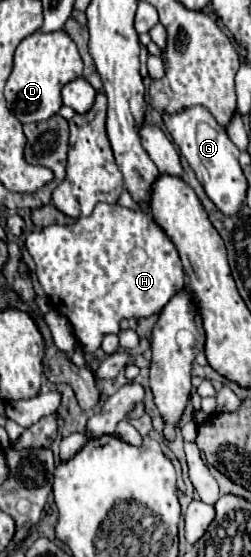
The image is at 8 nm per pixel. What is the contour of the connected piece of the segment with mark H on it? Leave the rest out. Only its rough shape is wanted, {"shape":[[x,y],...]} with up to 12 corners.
{"shape":[[98,204],[30,232],[82,354],[184,286],[144,210]]}

